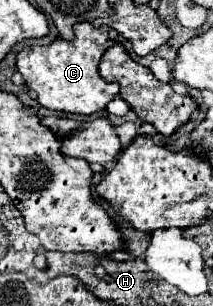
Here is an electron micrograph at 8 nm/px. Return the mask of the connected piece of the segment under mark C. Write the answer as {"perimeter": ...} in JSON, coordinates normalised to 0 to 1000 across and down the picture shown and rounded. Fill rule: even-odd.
{"perimeter":[[[390,69],[343,88],[343,108],[343,134],[277,121],[230,147],[99,160],[80,173],[80,232],[108,245],[127,284],[174,310],[183,343],[296,369],[427,376],[465,356],[493,356],[493,343],[559,304],[559,278],[474,258],[455,232],[474,180],[502,160],[512,95],[493,82],[437,88],[427,75]]]}

